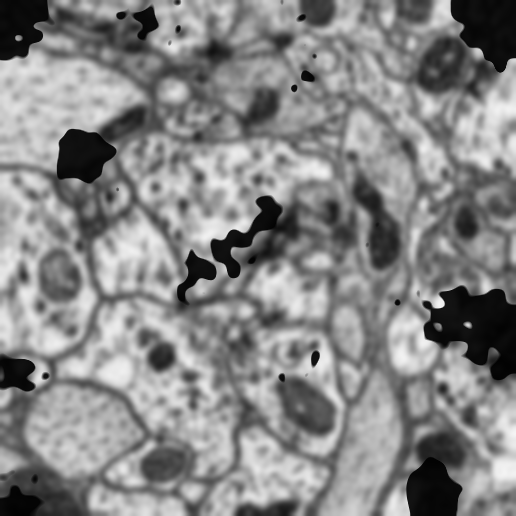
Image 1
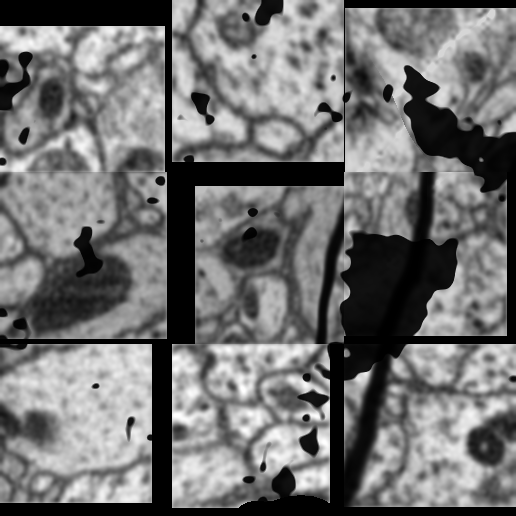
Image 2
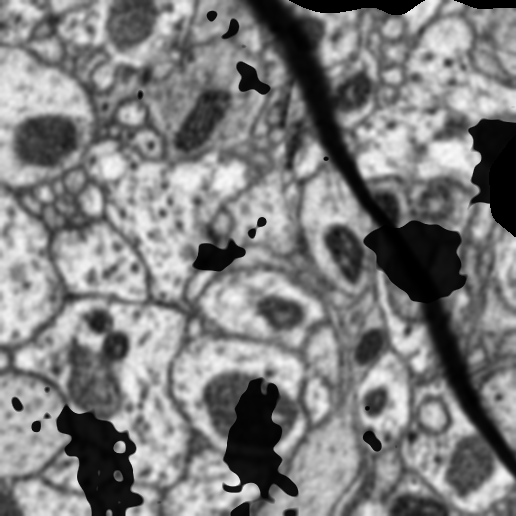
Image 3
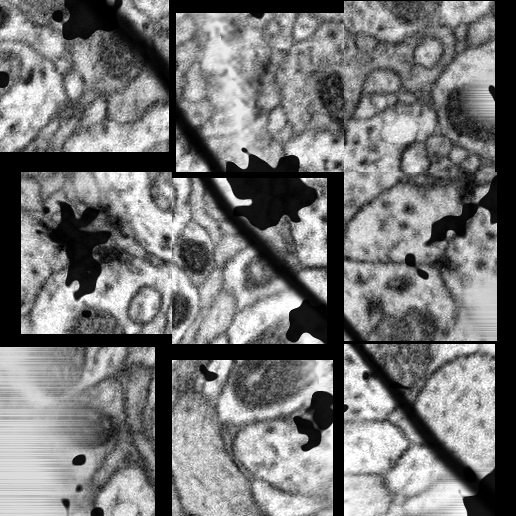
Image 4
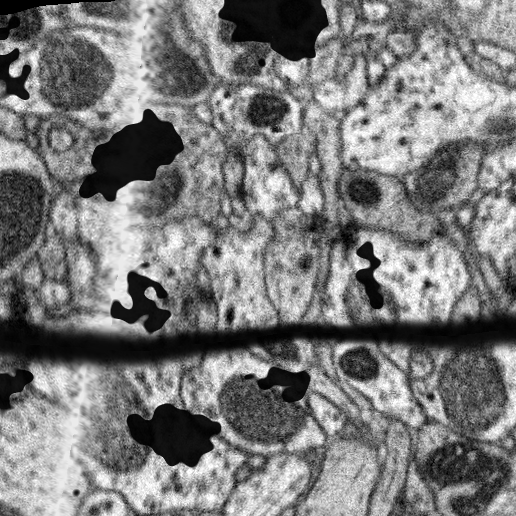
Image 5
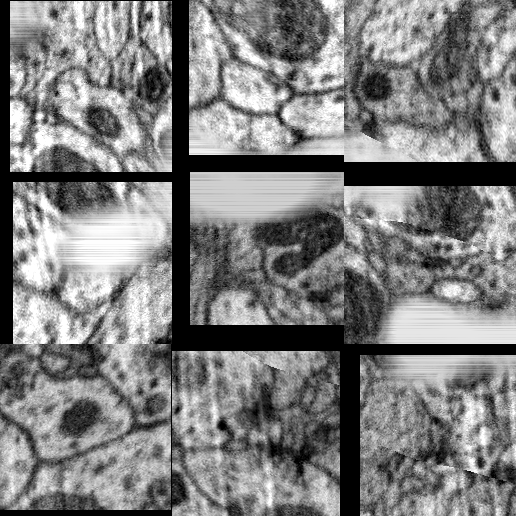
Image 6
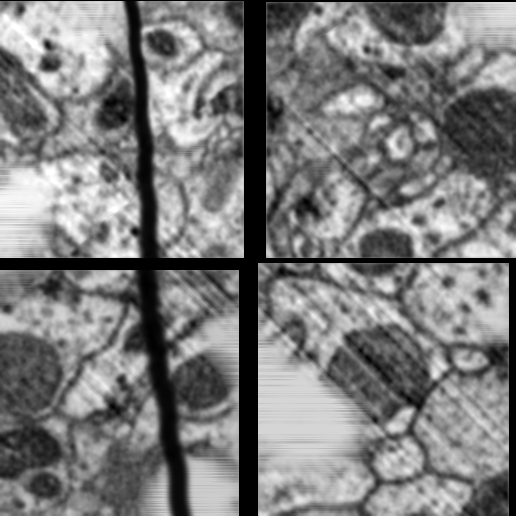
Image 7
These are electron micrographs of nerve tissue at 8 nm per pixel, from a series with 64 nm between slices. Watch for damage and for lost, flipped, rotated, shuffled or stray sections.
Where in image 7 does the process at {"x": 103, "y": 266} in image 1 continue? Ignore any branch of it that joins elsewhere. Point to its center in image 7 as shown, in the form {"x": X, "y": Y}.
{"x": 391, "y": 250}

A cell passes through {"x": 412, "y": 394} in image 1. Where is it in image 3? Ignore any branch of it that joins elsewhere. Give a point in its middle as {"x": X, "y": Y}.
{"x": 386, "y": 468}

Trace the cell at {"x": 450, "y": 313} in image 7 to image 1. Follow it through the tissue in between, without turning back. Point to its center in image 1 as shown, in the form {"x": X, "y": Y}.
{"x": 15, "y": 265}

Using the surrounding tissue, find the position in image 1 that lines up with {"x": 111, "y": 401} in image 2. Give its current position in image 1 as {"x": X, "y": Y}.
{"x": 15, "y": 104}

